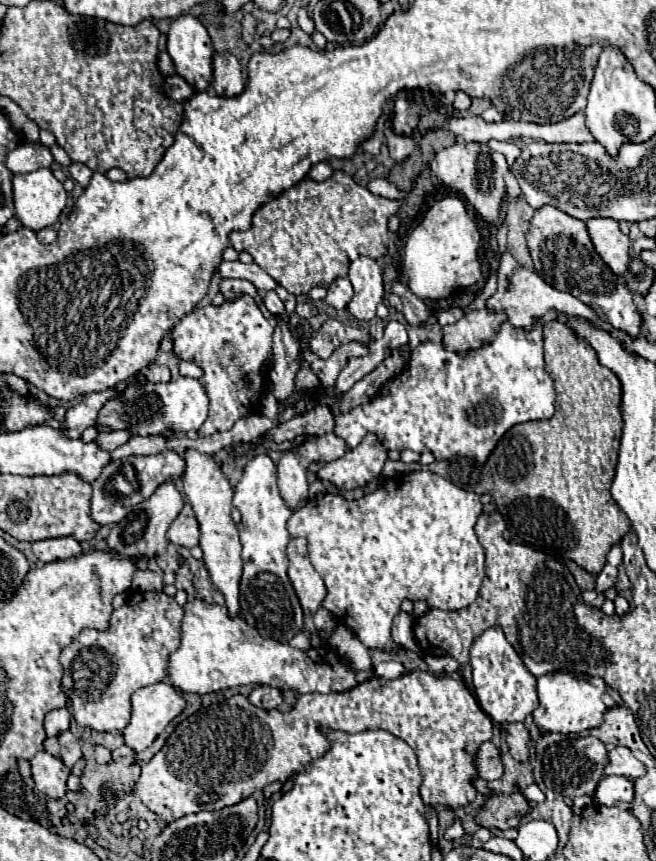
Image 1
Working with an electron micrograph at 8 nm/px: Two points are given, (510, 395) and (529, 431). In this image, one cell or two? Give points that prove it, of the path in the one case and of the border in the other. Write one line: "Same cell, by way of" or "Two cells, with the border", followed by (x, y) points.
Two cells, with the border (494, 449), (496, 447), (496, 444), (502, 439), (502, 436), (510, 428), (512, 428), (512, 426), (529, 421), (549, 420), (555, 413), (556, 397)

